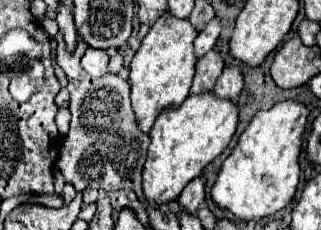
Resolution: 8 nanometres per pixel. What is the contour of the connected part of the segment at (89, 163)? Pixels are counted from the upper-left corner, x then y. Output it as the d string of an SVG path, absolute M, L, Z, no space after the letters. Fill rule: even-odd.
M77 37L77 48L72 54L68 54L64 50L64 46L58 46L58 64L60 68L66 72L68 76L68 92L70 92L70 132L68 132L68 140L64 140L64 146L60 150L58 156L58 168L62 172L62 176L66 178L66 182L72 182L76 190L84 190L84 188L102 188L106 192L110 190L134 190L142 202L142 206L146 206L146 200L142 200L142 164L146 160L146 152L150 146L150 136L146 132L142 132L136 124L136 116L130 104L130 84L120 78L118 74L106 74L102 78L90 78L86 70L82 70L80 66L81 53L88 49L88 45Z

